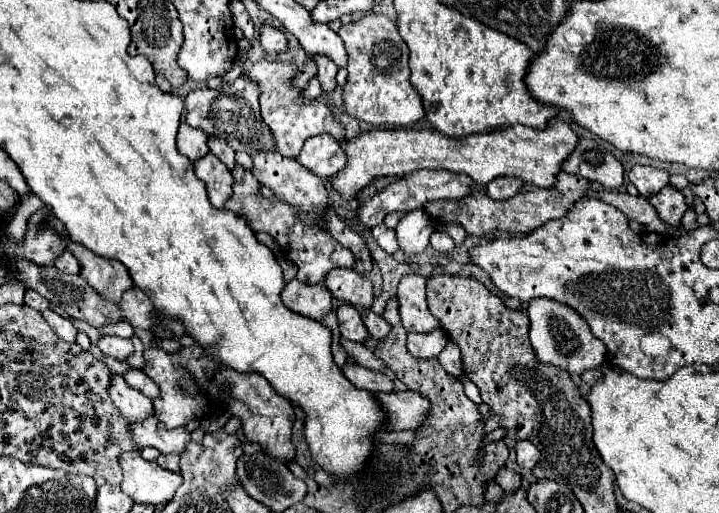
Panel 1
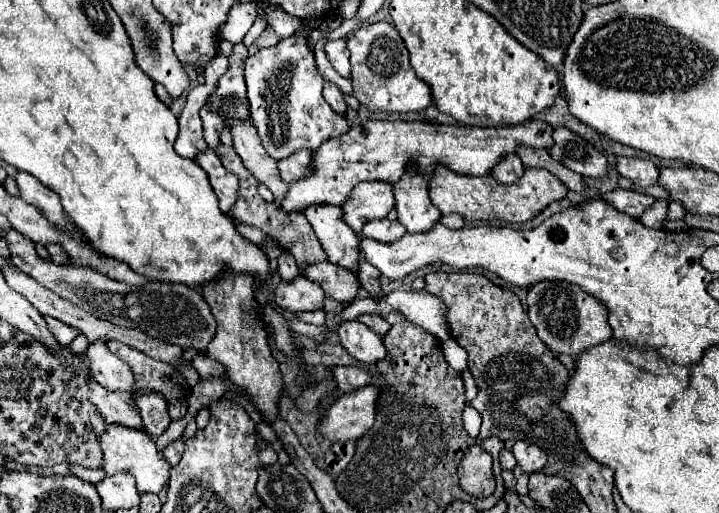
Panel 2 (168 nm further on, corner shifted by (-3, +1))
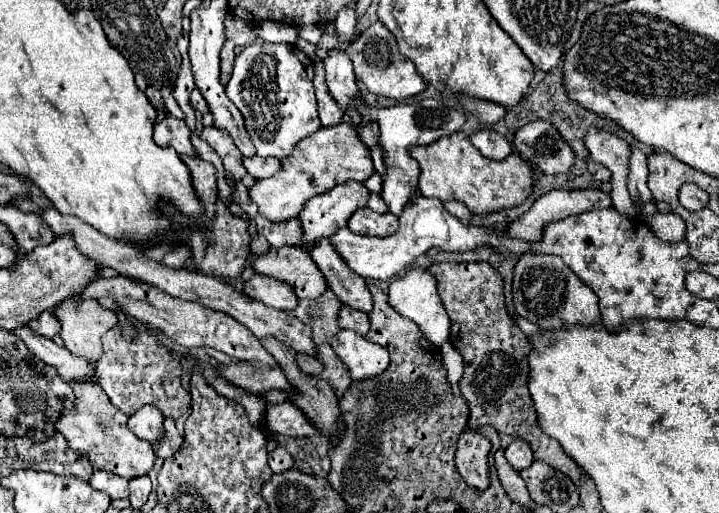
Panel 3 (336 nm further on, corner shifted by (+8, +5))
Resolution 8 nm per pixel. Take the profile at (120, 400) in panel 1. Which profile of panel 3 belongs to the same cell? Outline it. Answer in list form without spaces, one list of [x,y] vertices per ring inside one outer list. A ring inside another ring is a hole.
[[[65,298],[57,308],[55,308],[55,318],[61,322],[61,338],[65,342],[65,348],[71,354],[83,356],[87,362],[95,364],[95,360],[99,360],[101,356],[101,336],[113,328],[117,324],[117,316],[111,310],[101,308],[101,304],[97,300],[81,300],[81,298]]]

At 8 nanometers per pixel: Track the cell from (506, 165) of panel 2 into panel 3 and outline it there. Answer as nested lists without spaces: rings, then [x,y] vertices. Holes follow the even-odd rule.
[[[483,128],[483,130],[475,132],[471,136],[471,142],[485,158],[491,158],[491,160],[505,160],[513,152],[509,138],[501,136],[499,132],[495,132],[491,128]]]

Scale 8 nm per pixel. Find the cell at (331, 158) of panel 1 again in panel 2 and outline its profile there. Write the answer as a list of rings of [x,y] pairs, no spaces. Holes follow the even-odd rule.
[[[298,150],[278,162],[280,176],[286,182],[298,182],[306,178],[308,174],[312,174],[310,164],[312,164],[312,150]]]

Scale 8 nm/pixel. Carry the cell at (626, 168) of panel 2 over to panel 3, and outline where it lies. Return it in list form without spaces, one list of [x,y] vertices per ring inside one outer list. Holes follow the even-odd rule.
[[[589,128],[585,132],[585,146],[591,154],[593,160],[597,160],[599,164],[607,166],[611,170],[611,200],[613,200],[613,208],[627,216],[633,218],[635,216],[635,206],[629,198],[627,192],[627,174],[629,174],[629,144],[619,138],[613,132],[607,132],[603,128]]]

